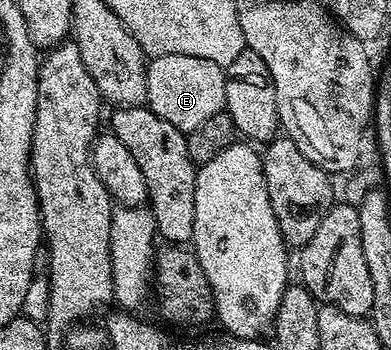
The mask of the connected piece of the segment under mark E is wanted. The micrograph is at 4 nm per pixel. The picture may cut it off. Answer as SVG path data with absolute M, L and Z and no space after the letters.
M163 54L152 57L146 66L146 101L148 108L163 122L171 122L188 134L211 114L225 106L225 68L218 61L191 58L191 54Z

